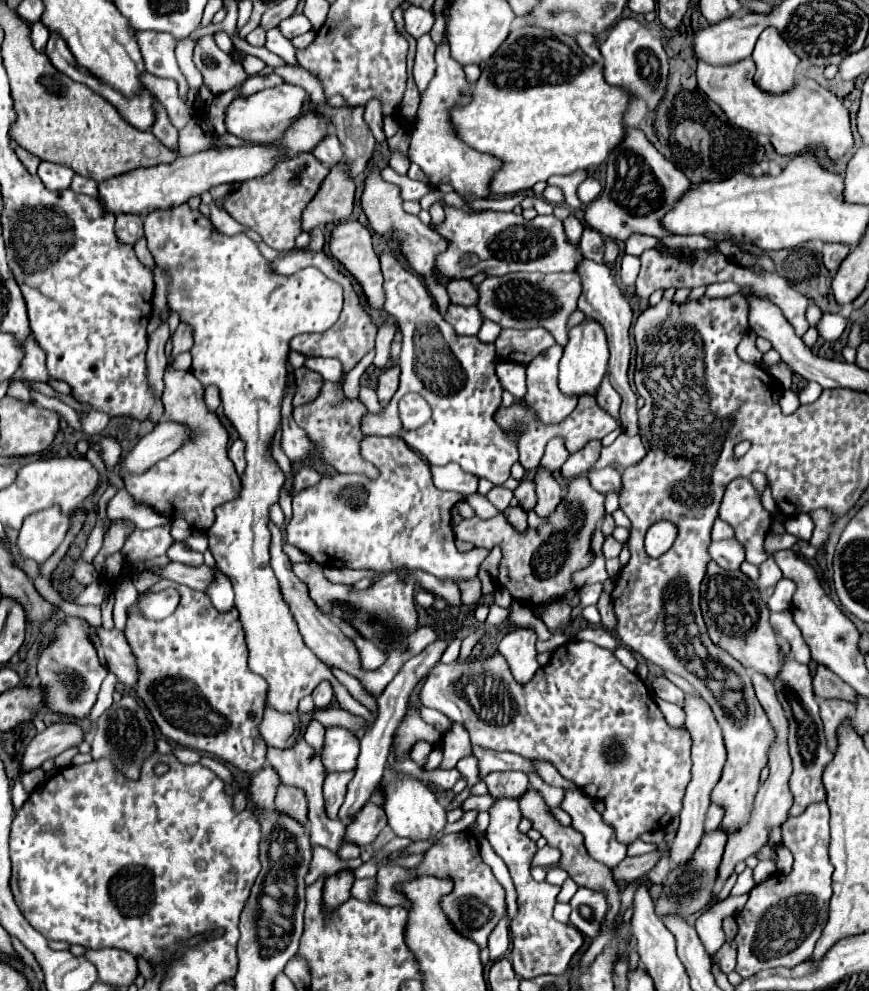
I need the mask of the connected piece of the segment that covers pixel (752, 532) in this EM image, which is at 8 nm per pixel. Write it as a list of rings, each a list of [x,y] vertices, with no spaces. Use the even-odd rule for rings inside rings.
[[[738,477],[726,487],[724,499],[720,503],[720,519],[726,521],[734,529],[736,539],[746,547],[746,561],[759,566],[769,557],[766,549],[764,549],[764,537],[768,533],[766,529],[768,529],[768,523],[770,523],[770,513],[758,501],[756,491],[754,491],[754,487],[748,479]]]

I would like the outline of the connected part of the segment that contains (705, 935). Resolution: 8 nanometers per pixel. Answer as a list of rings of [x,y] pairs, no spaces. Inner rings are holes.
[[[740,895],[740,897],[728,897],[724,901],[714,903],[708,911],[704,911],[698,919],[696,919],[696,933],[700,935],[700,941],[704,945],[704,949],[714,955],[722,945],[724,945],[724,931],[722,931],[722,919],[728,915],[736,915],[744,903],[748,895]]]

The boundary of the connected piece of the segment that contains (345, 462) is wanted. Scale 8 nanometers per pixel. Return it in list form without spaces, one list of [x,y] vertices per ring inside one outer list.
[[[326,381],[320,395],[312,403],[294,409],[294,421],[306,431],[310,443],[316,443],[316,447],[320,447],[320,459],[330,463],[336,471],[366,473],[374,479],[376,467],[372,467],[372,463],[364,463],[364,459],[360,457],[360,439],[364,437],[364,433],[360,431],[360,419],[366,411],[368,409],[360,399],[348,399],[342,393],[342,385]]]

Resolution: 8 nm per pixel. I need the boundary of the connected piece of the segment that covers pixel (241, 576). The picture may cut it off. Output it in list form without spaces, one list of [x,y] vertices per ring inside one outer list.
[[[188,205],[170,207],[152,211],[144,217],[144,235],[148,237],[148,249],[154,261],[166,269],[172,277],[168,305],[170,311],[180,313],[180,321],[186,321],[194,327],[194,347],[192,347],[192,375],[204,385],[216,385],[220,389],[220,399],[226,419],[234,425],[240,439],[246,443],[246,471],[240,475],[242,489],[236,499],[216,507],[216,523],[208,529],[210,551],[216,559],[218,571],[228,575],[236,593],[236,609],[240,611],[240,623],[246,633],[246,643],[250,649],[248,667],[262,675],[268,683],[268,707],[276,707],[284,713],[294,713],[298,701],[314,691],[314,687],[328,679],[335,689],[336,701],[340,707],[354,715],[362,716],[367,724],[374,718],[371,712],[355,700],[347,689],[332,677],[326,663],[322,663],[302,641],[298,625],[290,613],[290,607],[282,599],[278,581],[270,567],[270,531],[268,531],[268,513],[274,503],[280,499],[280,489],[284,485],[284,473],[270,455],[270,443],[280,429],[280,405],[286,389],[286,355],[290,351],[288,343],[294,335],[326,331],[336,323],[342,311],[342,287],[324,277],[314,267],[302,269],[294,275],[282,277],[268,271],[268,261],[260,255],[256,243],[246,235],[226,237],[222,235],[210,219],[200,211],[192,211]]]

